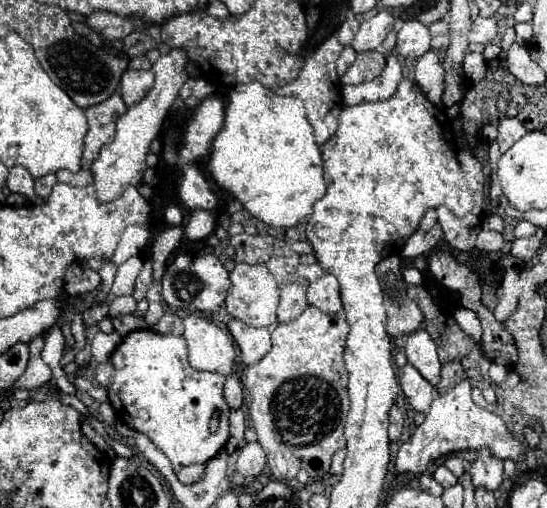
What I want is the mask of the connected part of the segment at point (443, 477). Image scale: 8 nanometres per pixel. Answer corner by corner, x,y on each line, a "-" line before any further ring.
439,466
439,468
433,472
433,478
435,478
443,488
451,488
451,486
457,484
457,476
455,476
451,470
447,470
445,466

